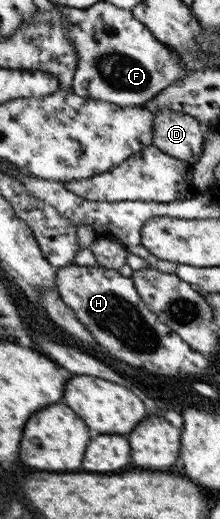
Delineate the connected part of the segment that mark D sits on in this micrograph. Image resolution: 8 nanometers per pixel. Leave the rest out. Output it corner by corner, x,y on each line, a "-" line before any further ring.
170,110
154,111
152,141
162,153
193,165
203,144
200,122
191,115

